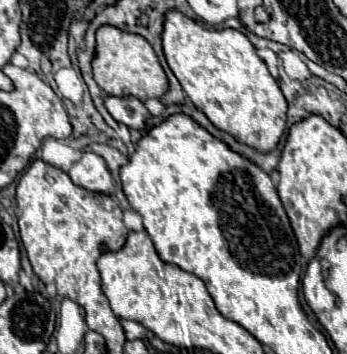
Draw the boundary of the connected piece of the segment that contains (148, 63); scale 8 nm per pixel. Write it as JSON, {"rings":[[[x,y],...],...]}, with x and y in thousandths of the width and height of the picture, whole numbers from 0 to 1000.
{"rings":[[[291,73],[280,85],[280,153],[268,158],[268,215],[285,249],[303,266],[326,271],[360,271],[383,266],[401,282],[418,277],[464,277],[481,254],[481,215],[418,107],[401,96],[372,96],[360,85],[337,85],[331,73]]]}

